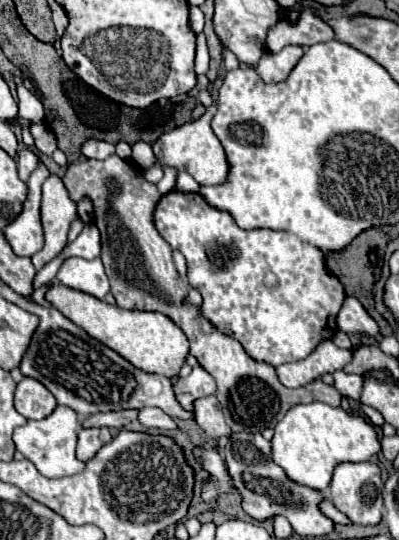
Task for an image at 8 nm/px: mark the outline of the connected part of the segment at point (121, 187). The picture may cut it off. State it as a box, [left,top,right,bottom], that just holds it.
[63,155,341,433]

